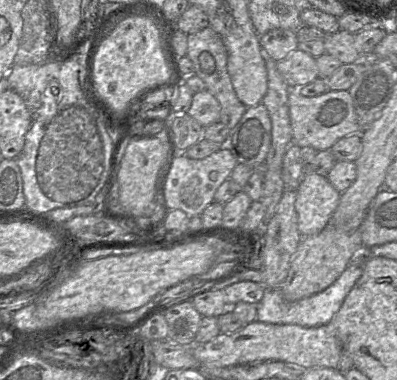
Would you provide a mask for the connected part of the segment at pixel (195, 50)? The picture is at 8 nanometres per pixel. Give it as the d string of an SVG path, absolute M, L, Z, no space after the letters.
M210 26L188 34L187 55L194 66L195 74L205 83L210 92L220 104L219 121L229 129L233 129L239 122L247 107L238 99L227 70L228 53L221 36Z

